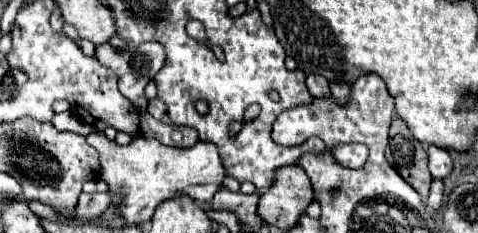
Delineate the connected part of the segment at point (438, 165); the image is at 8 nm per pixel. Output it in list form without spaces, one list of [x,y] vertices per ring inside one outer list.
[[[429,145],[427,155],[429,155],[429,171],[431,171],[431,175],[439,177],[439,179],[445,179],[451,173],[451,169],[453,169],[451,153],[441,149],[441,147]]]

